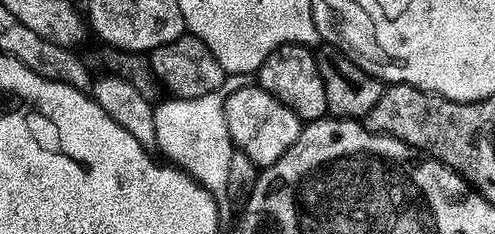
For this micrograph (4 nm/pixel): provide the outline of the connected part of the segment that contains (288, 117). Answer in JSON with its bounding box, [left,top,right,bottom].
[224,86,302,169]

